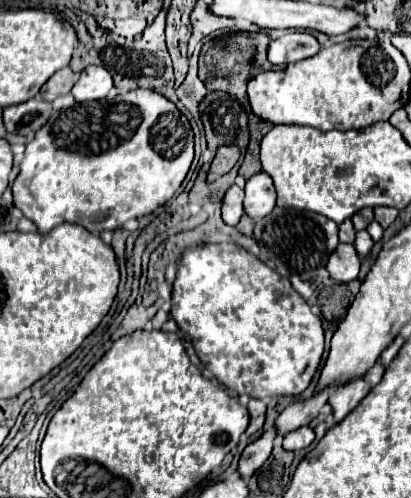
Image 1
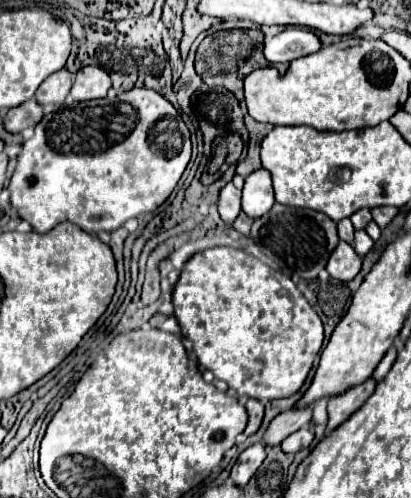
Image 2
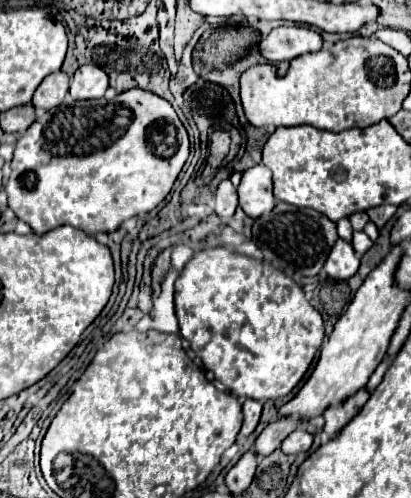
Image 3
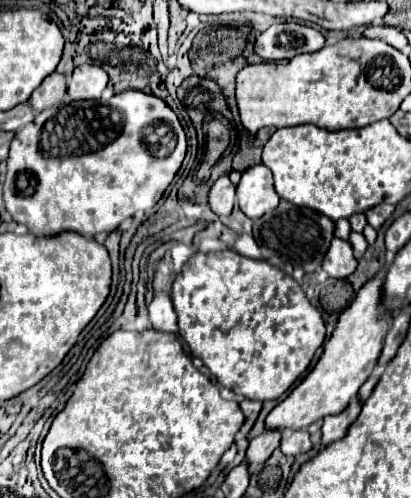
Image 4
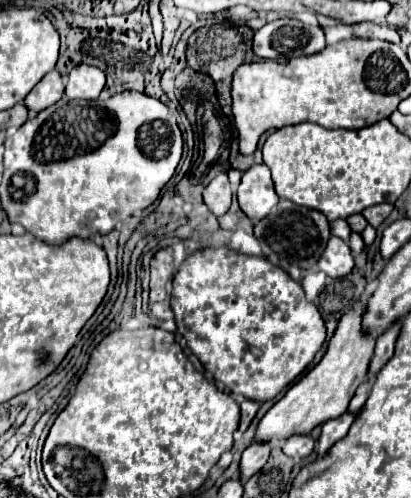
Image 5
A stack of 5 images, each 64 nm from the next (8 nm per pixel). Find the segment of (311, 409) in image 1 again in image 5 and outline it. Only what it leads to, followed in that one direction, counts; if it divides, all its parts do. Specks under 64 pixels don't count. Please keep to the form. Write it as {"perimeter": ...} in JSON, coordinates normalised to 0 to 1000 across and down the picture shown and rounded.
{"perimeter":[[[613,892],[594,904],[589,924],[584,924],[584,964],[599,968],[603,960],[613,960],[652,924],[657,912],[657,892]]]}

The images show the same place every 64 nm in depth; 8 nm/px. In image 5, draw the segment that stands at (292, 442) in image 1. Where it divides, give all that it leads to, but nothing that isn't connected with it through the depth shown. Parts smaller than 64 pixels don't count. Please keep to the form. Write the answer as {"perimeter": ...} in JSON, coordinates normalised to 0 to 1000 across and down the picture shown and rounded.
{"perimeter":[[[710,876],[686,896],[686,908],[706,920],[745,920],[764,904],[764,884],[754,876]]]}

